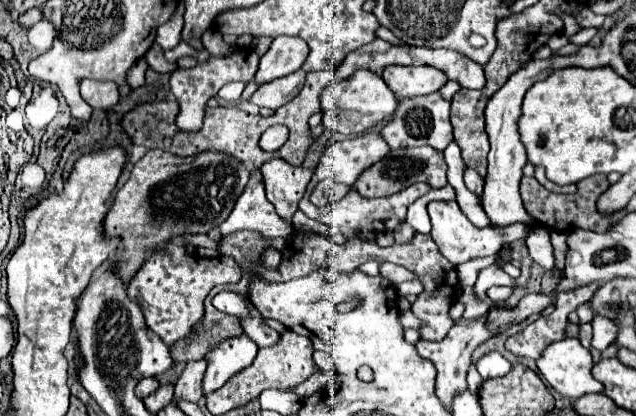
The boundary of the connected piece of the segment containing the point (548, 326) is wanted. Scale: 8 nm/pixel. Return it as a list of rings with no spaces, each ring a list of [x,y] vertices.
[[[589,284],[589,288],[577,288],[577,292],[557,296],[557,302],[555,302],[557,306],[555,306],[553,314],[541,316],[539,320],[529,324],[519,334],[507,338],[507,342],[505,342],[507,352],[511,352],[515,356],[539,360],[539,354],[543,352],[543,348],[565,338],[567,314],[571,310],[575,310],[577,306],[585,304],[593,296],[595,288],[599,288],[599,284]]]

